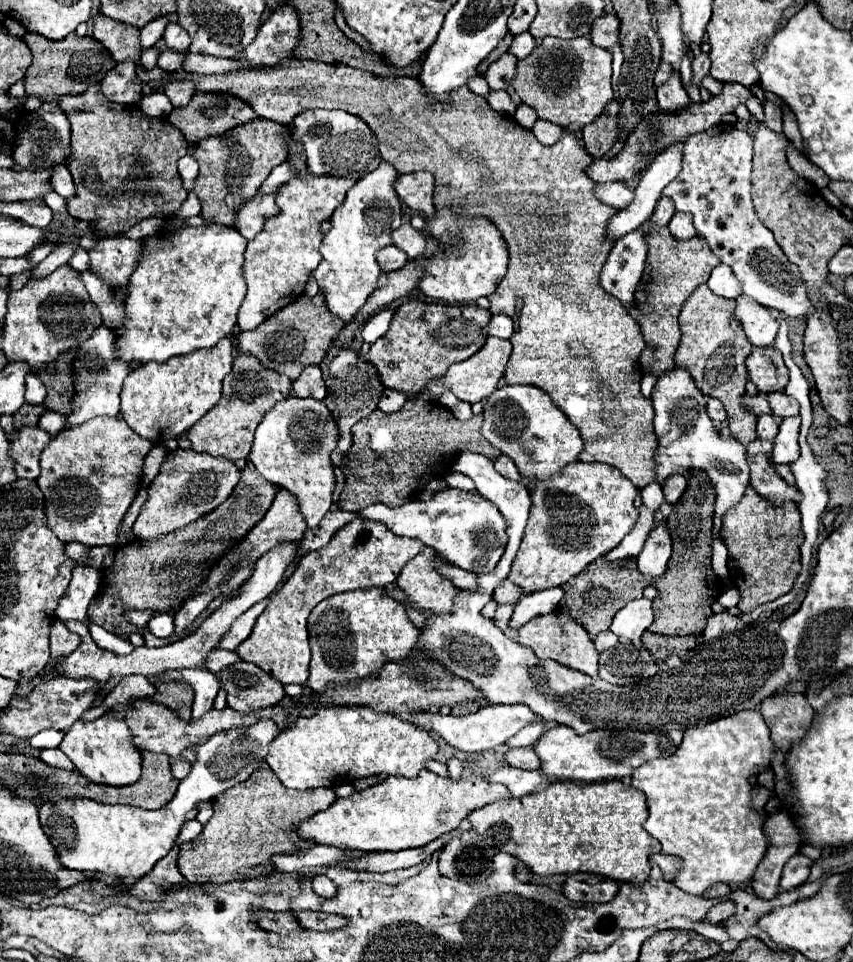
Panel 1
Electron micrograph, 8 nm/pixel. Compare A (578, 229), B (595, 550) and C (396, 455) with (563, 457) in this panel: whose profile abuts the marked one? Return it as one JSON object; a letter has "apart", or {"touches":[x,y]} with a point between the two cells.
{"A":{"touches":[558,409]},"B":{"touches":[553,477]},"C":{"touches":[484,437]}}

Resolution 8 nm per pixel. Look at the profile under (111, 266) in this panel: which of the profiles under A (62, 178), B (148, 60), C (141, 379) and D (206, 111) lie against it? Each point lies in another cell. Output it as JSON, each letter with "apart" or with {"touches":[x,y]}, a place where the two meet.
{"A":"apart","B":"apart","C":"apart","D":"apart"}

